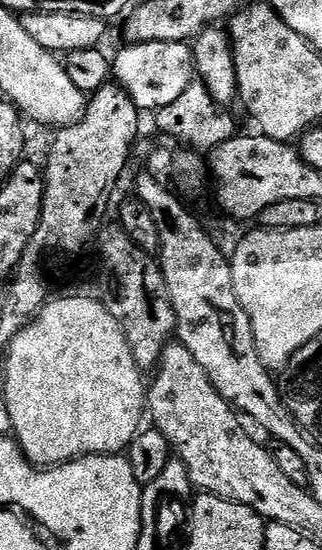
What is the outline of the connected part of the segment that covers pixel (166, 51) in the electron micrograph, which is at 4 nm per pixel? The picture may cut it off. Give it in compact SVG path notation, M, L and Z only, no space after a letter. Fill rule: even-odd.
M132 43L113 56L112 75L119 87L127 91L139 112L157 113L164 105L172 105L188 85L195 82L194 52L190 43Z

